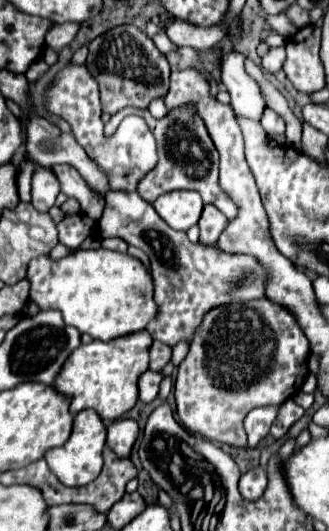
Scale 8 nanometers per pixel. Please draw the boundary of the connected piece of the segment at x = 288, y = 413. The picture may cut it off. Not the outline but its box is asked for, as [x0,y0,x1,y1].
[270,400,304,438]

